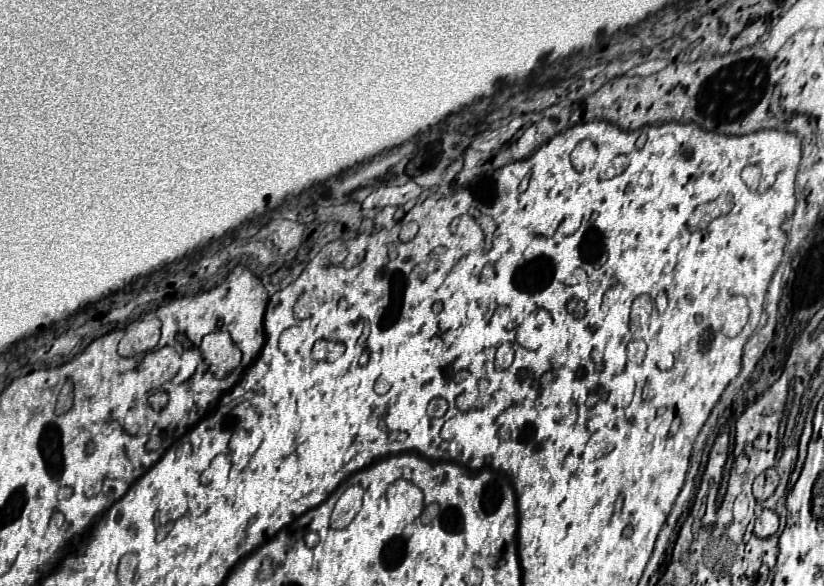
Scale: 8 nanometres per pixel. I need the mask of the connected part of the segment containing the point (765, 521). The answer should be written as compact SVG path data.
M764 510L762 516L756 520L754 534L758 538L768 538L768 536L776 534L776 530L778 530L778 514L774 510Z

